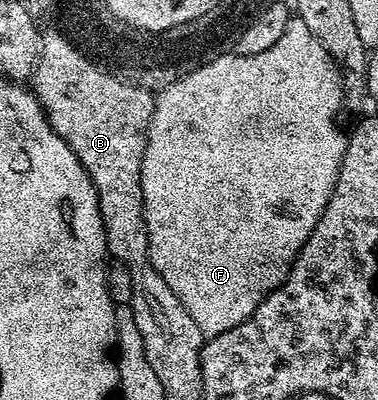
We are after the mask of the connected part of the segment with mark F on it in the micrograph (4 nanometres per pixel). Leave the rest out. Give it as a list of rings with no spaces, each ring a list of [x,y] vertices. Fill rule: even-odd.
[[[284,33],[282,39],[278,39],[278,43],[270,47],[270,51],[262,51],[258,55],[242,57],[236,53],[223,54],[210,64],[198,67],[198,71],[190,71],[190,75],[170,83],[170,87],[155,94],[156,106],[150,119],[140,176],[148,232],[148,258],[154,271],[158,271],[158,275],[162,275],[166,283],[170,283],[174,295],[182,299],[182,307],[190,311],[190,319],[198,323],[198,331],[202,331],[205,339],[222,335],[222,331],[230,331],[230,327],[238,327],[238,323],[242,323],[260,306],[267,293],[272,293],[288,279],[292,260],[300,254],[300,248],[318,223],[340,174],[340,164],[348,146],[346,133],[336,126],[336,116],[339,115],[344,101],[346,102],[342,73],[336,67],[328,69],[327,60],[296,61],[294,33]]]

